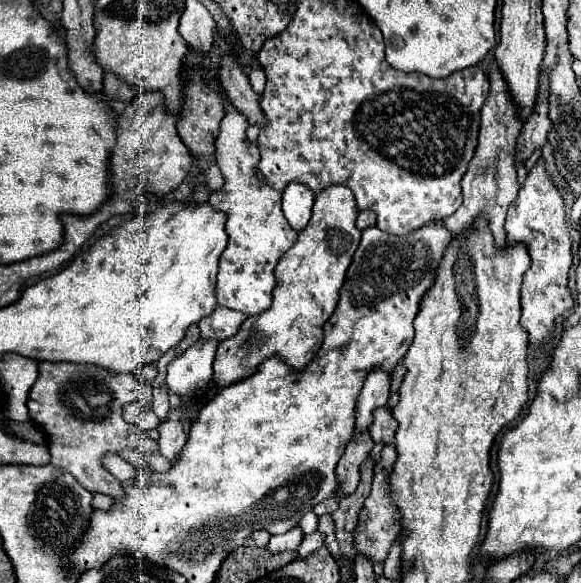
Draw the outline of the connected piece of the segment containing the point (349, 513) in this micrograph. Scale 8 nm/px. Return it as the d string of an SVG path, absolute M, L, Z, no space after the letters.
M368 458L366 464L362 464L362 480L356 488L354 494L344 496L338 504L338 508L332 512L332 520L334 520L334 528L336 528L336 540L342 552L342 558L346 558L348 562L354 560L354 548L350 544L350 532L354 530L354 524L358 522L358 512L362 510L362 504L366 500L366 496L370 494L370 486L372 486L372 460Z

